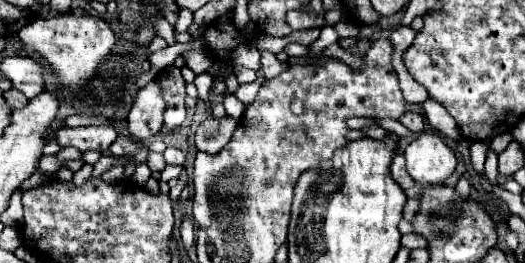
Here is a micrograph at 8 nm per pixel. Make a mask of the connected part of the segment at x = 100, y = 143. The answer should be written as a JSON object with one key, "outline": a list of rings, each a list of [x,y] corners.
{"outline":[[[100,125],[100,127],[76,127],[68,129],[62,127],[54,131],[54,139],[62,147],[76,147],[80,151],[96,149],[96,151],[106,151],[112,141],[116,139],[116,129],[112,125]]]}

